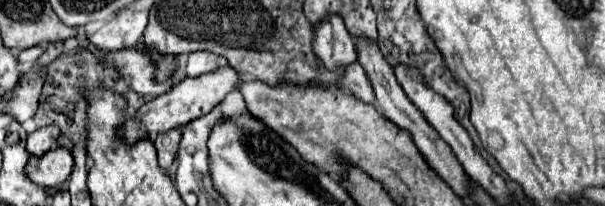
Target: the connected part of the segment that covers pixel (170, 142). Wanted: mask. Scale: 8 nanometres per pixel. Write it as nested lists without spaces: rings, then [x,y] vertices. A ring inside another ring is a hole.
[[[170,130],[166,134],[158,134],[154,140],[154,146],[158,150],[158,162],[160,168],[170,168],[172,160],[176,158],[178,152],[178,142],[180,142],[180,132],[178,130]]]

